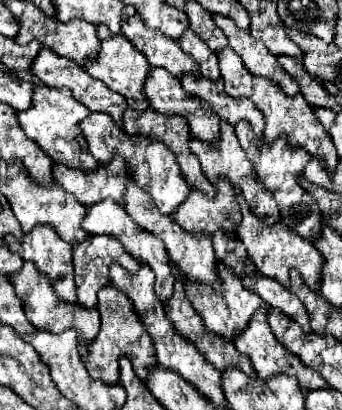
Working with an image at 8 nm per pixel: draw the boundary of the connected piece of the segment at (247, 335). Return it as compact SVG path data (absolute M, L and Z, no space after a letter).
M256 313L248 323L248 329L240 333L240 341L236 341L236 349L252 361L258 377L262 381L276 377L280 373L292 375L298 379L302 389L310 389L308 385L308 367L302 365L270 331L268 319L264 313Z

